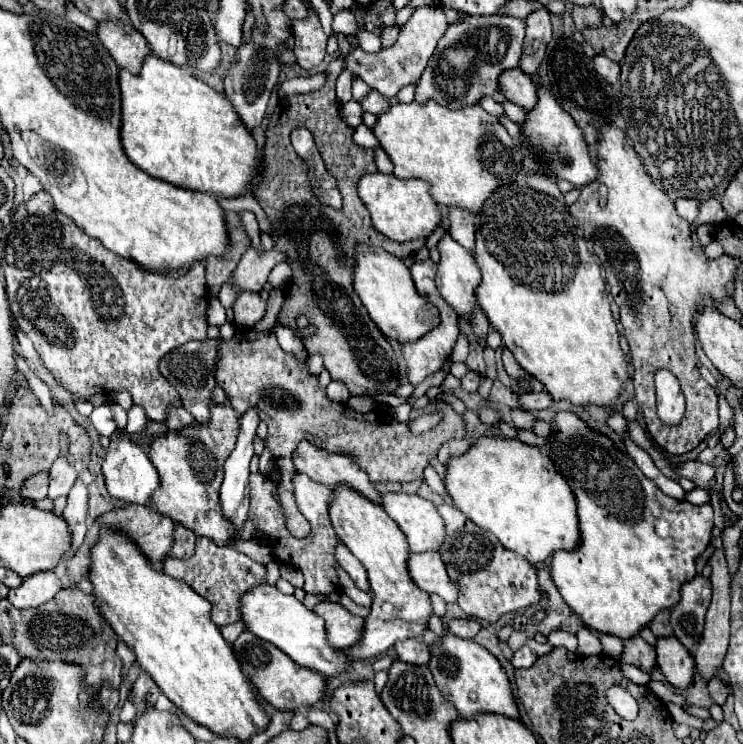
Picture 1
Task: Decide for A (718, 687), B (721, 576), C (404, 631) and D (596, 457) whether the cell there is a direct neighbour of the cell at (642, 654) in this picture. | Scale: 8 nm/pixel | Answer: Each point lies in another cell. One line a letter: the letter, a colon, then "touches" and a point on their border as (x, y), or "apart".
A: apart
B: apart
C: apart
D: touches (630, 636)

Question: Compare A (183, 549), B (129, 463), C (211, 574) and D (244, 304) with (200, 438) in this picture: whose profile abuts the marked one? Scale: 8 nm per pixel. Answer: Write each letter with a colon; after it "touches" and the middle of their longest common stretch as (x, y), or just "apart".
A: touches (188, 528)
B: touches (156, 471)
C: touches (214, 540)
D: apart

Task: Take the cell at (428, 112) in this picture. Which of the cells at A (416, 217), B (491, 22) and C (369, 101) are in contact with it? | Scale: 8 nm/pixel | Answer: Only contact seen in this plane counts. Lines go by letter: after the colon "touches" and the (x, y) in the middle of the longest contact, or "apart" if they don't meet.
A: touches (420, 179)
B: touches (451, 107)
C: touches (384, 111)

